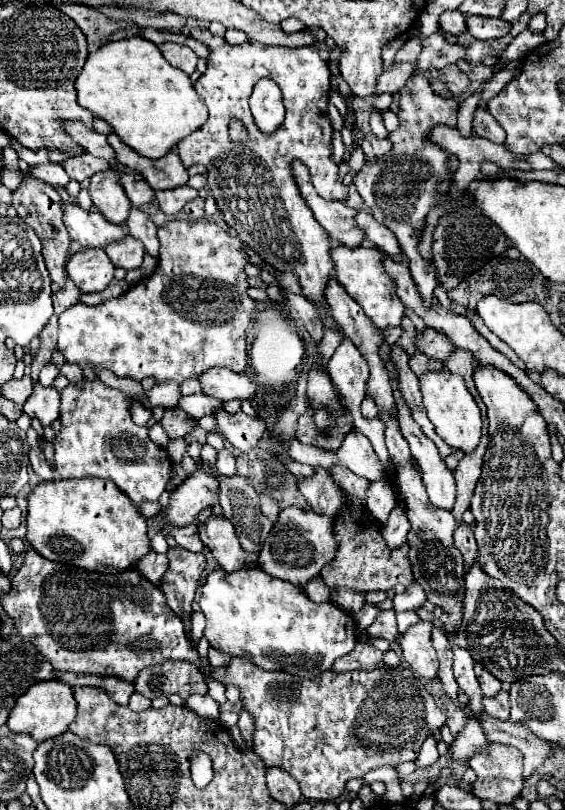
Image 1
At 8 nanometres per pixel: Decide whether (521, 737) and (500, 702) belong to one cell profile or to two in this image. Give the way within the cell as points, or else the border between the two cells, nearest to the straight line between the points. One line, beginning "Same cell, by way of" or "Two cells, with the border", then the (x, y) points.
Two cells, with the border (486, 714), (489, 714), (491, 717), (496, 717), (501, 721), (510, 720)

